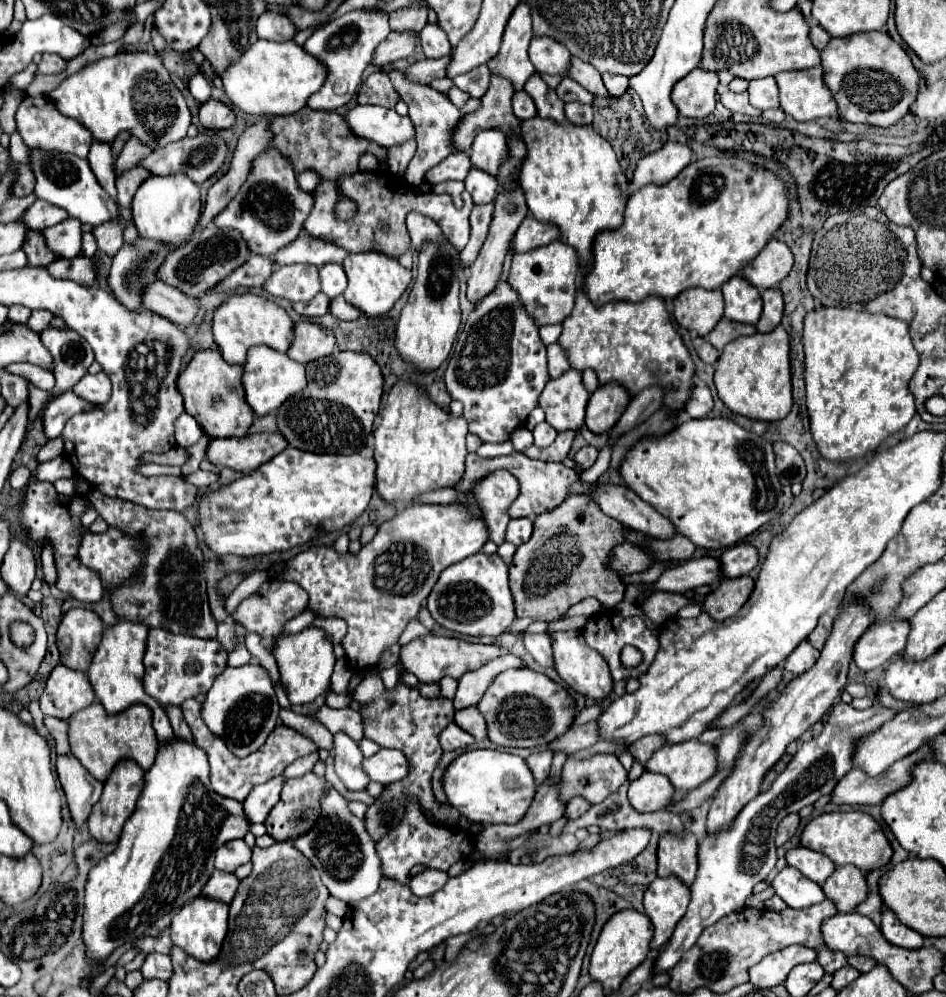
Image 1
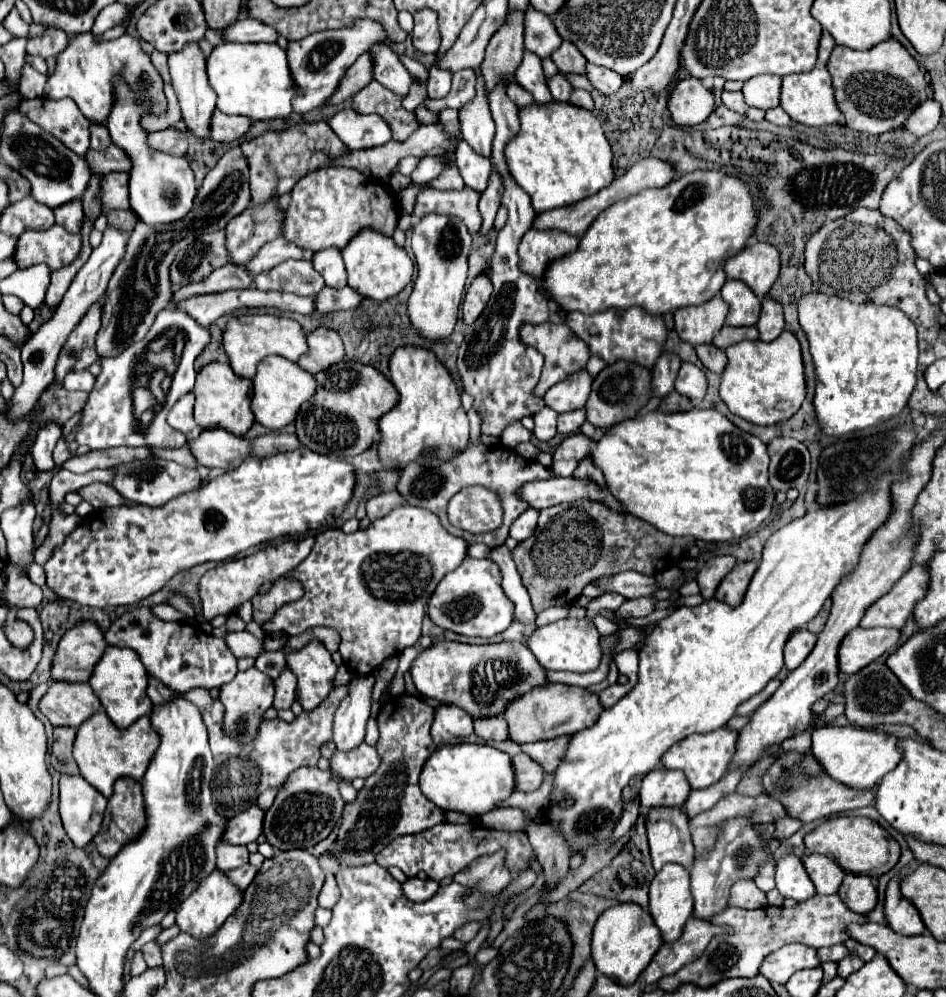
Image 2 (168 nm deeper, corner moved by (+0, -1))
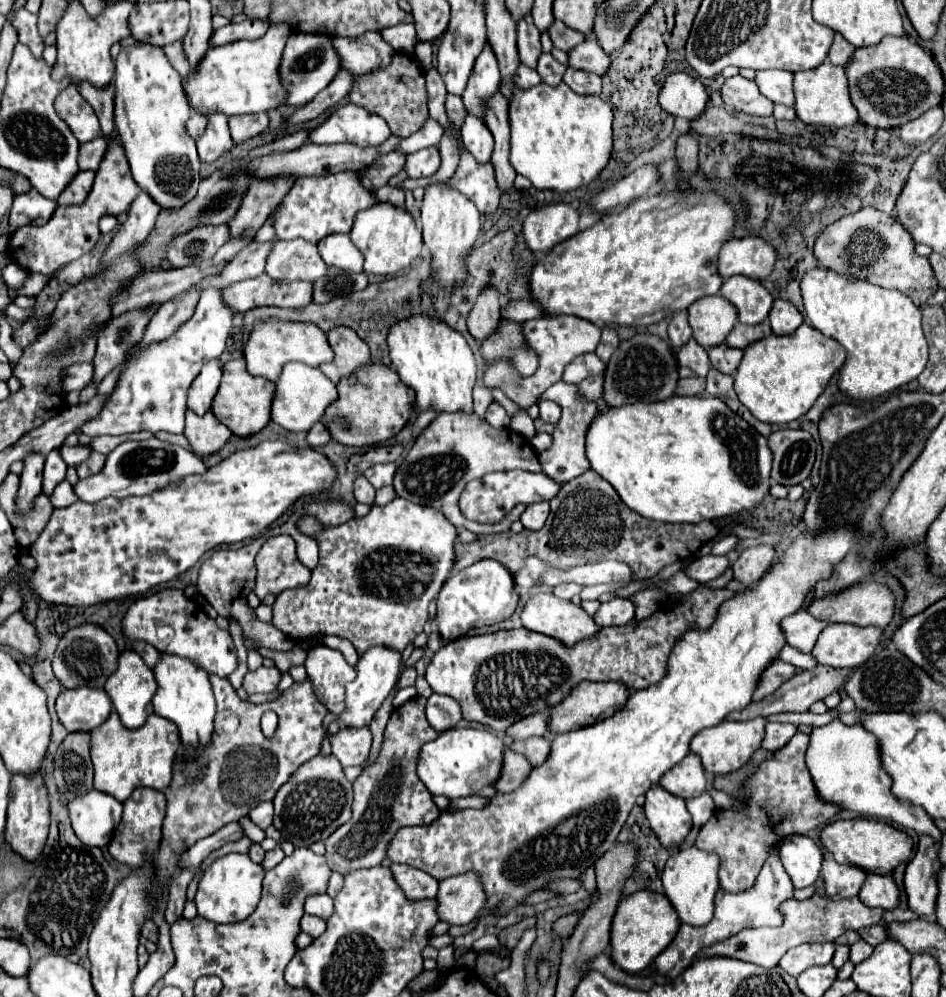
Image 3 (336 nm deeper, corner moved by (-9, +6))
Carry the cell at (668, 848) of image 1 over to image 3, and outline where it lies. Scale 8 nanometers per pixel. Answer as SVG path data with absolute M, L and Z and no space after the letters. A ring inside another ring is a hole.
M654 785L646 793L644 811L652 831L666 849L678 849L692 829L692 817L686 809L686 801L670 795L660 785Z

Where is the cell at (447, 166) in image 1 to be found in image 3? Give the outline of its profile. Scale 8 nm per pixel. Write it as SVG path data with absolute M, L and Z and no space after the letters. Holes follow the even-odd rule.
M426 147L416 153L410 153L406 159L408 177L430 177L440 167L440 153L436 147Z

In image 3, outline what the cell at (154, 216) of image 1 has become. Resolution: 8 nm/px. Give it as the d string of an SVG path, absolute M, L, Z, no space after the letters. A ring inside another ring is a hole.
M124 47L116 59L114 87L116 131L126 151L134 181L162 209L180 209L196 197L200 183L196 141L184 133L190 105L180 75L166 59L162 47Z

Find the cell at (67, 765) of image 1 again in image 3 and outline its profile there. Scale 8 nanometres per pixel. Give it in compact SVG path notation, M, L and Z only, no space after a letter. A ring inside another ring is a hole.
M96 789L74 797L72 803L68 803L68 809L76 837L86 845L96 847L108 845L110 833L118 827L122 815L122 803Z

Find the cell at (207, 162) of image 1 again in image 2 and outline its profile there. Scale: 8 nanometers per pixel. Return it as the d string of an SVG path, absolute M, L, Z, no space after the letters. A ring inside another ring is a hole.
M111 144L103 152L87 150L85 160L91 168L91 174L95 174L95 176L103 176L109 172L129 172L129 168L131 168L131 160L115 144Z

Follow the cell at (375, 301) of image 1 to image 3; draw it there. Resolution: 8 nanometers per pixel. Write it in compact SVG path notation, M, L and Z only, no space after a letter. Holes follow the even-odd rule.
M376 203L374 207L360 211L350 237L356 249L364 255L364 273L370 275L396 275L406 269L422 249L422 233L418 231L412 215L390 203Z

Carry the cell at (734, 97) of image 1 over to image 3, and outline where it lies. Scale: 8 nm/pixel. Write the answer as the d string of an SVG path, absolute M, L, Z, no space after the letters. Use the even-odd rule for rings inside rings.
M740 75L726 79L722 85L722 99L726 107L732 107L734 111L750 113L750 115L772 115L774 103L764 99L758 93L758 87L754 81L748 81Z

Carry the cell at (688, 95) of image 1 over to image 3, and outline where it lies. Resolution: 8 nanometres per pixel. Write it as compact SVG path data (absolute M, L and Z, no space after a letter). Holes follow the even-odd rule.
M674 73L666 79L660 91L660 105L674 117L696 119L704 113L710 95L700 79L690 77L688 73Z

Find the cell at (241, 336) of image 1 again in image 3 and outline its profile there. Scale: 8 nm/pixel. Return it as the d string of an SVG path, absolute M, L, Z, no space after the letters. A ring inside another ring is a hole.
M266 317L254 323L254 329L250 331L250 337L244 345L244 359L246 359L246 369L250 375L276 381L276 377L280 375L280 369L288 361L302 361L306 365L318 367L320 363L332 361L332 349L326 341L326 333L318 325Z

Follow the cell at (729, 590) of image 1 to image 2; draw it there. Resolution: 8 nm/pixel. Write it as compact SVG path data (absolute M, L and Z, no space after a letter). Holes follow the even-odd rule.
M753 560L751 562L737 562L733 572L721 580L721 584L715 592L715 598L721 602L727 602L731 606L737 606L743 600L755 570L757 570L757 562L753 562Z

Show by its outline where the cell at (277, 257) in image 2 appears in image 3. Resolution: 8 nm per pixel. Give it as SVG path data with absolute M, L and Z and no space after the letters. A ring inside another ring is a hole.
M274 241L268 243L252 243L248 247L244 247L226 267L220 275L216 277L206 277L200 287L224 287L236 281L244 281L244 279L252 279L264 273L264 265L266 265L266 257L272 251Z

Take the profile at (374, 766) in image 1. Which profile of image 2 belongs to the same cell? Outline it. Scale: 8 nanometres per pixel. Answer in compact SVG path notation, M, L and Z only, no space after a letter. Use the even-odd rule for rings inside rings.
M359 744L359 748L353 748L351 752L335 752L329 760L329 768L347 780L353 778L367 778L371 772L379 768L379 754L369 744Z

